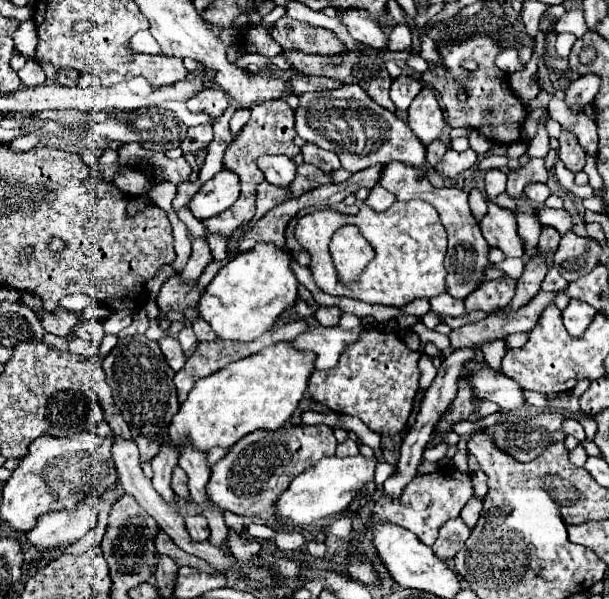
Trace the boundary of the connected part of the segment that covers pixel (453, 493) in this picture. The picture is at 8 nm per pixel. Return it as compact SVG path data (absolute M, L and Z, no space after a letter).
M446 466L446 468L438 468L432 474L424 474L424 476L416 476L406 490L402 492L402 496L398 500L390 500L390 498L380 498L374 506L374 516L386 522L394 522L406 530L410 530L412 534L416 534L422 542L426 542L426 546L432 546L438 530L442 524L446 524L448 520L458 518L460 510L464 508L464 504L472 498L472 482L468 476L460 474L454 466Z

